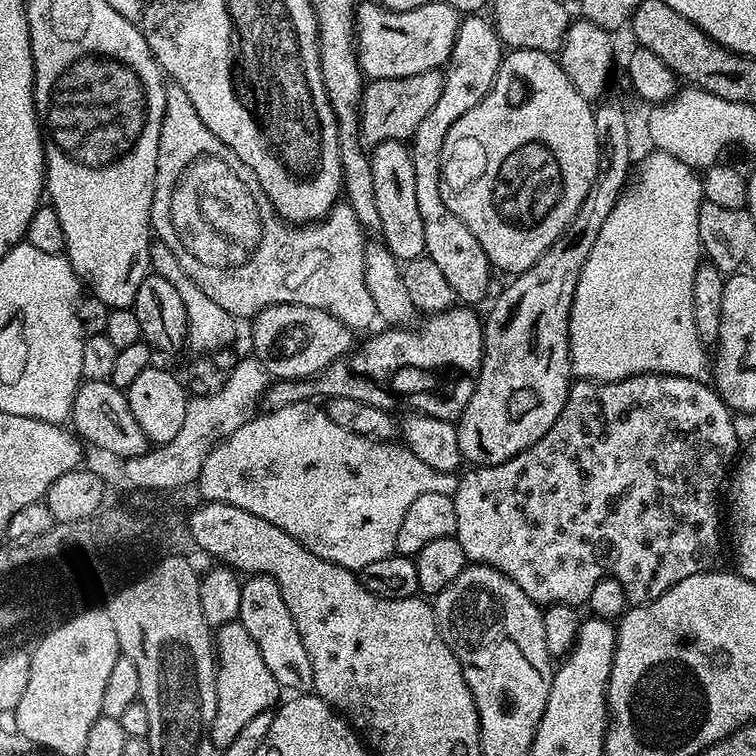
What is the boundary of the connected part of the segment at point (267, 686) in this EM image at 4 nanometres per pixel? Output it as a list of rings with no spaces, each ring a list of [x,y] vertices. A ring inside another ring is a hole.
[[[239,622],[224,624],[215,629],[214,651],[216,653],[216,713],[211,733],[213,749],[221,750],[230,746],[234,738],[238,738],[238,734],[245,729],[246,722],[253,721],[258,714],[271,709],[277,703],[276,695],[281,695],[282,689],[274,674],[270,674],[254,638],[246,634],[246,626],[242,626]]]

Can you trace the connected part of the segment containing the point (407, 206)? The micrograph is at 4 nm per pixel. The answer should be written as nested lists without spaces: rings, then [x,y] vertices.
[[[387,140],[371,149],[374,174],[374,202],[380,219],[379,235],[390,254],[401,262],[425,255],[426,233],[422,214],[418,211],[418,197],[414,191],[414,162],[411,147],[402,140]]]

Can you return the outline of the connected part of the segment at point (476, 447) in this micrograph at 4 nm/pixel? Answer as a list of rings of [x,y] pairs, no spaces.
[[[597,103],[592,114],[594,130],[600,139],[600,161],[590,194],[586,194],[586,202],[578,206],[578,214],[574,214],[570,226],[557,238],[554,246],[550,246],[546,254],[542,254],[542,258],[530,266],[530,270],[519,273],[513,279],[516,280],[513,284],[506,285],[500,297],[491,301],[493,304],[488,317],[483,317],[484,343],[474,394],[470,394],[470,402],[466,402],[456,424],[458,446],[469,465],[494,466],[522,454],[522,450],[534,446],[534,442],[538,442],[538,438],[542,438],[542,434],[554,426],[562,414],[562,406],[566,406],[568,389],[574,383],[568,345],[568,319],[570,306],[574,302],[574,290],[578,286],[582,266],[586,266],[586,258],[590,258],[590,249],[598,239],[598,230],[602,230],[602,222],[610,218],[610,210],[614,210],[620,200],[634,168],[632,140],[628,137],[628,116],[622,105],[604,103]]]

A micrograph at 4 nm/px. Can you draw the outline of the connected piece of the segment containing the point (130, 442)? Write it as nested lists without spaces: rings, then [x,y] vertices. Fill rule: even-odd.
[[[84,380],[81,383],[74,394],[70,424],[81,441],[89,440],[94,447],[112,456],[129,458],[142,455],[150,448],[146,434],[142,434],[142,426],[138,426],[134,413],[130,411],[125,389],[116,388],[111,380]]]

